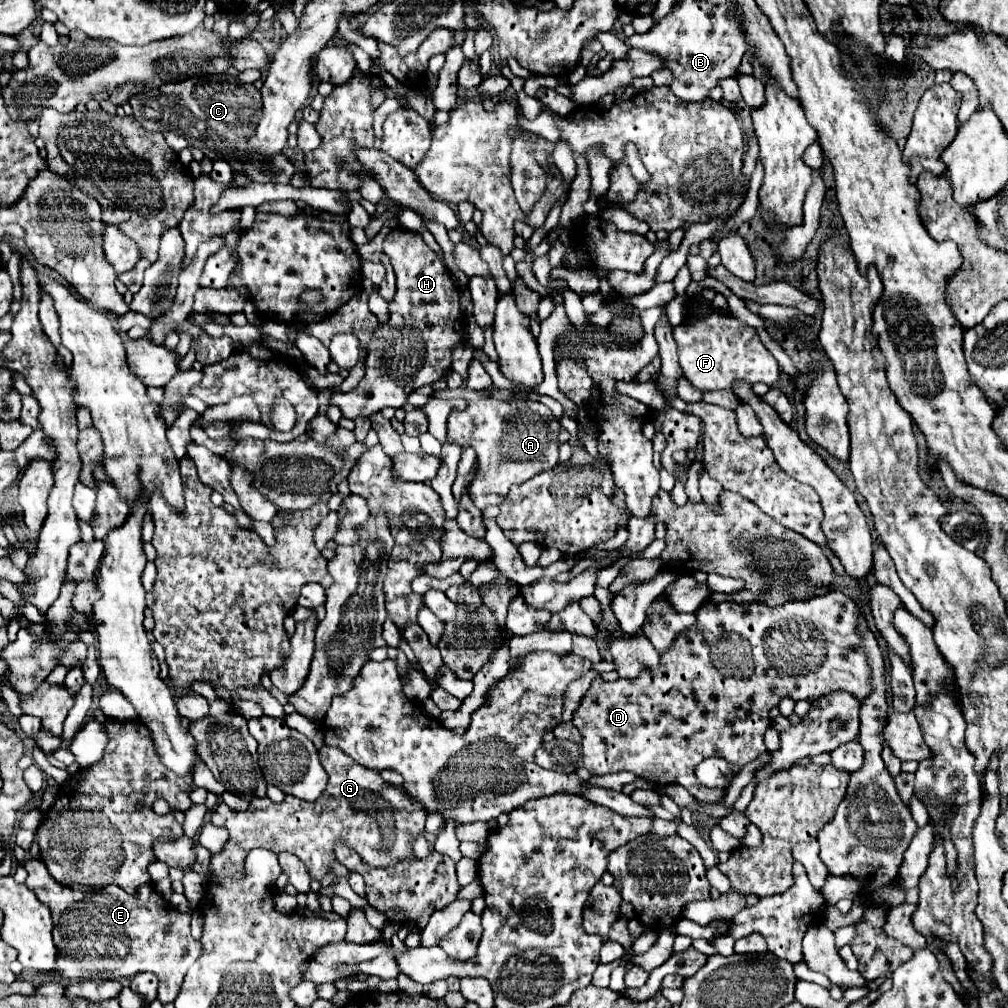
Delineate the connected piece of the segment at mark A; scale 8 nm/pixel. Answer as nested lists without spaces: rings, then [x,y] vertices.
[[[493,395],[479,397],[477,401],[467,401],[463,411],[453,409],[449,413],[447,441],[459,445],[461,449],[473,447],[477,453],[477,473],[473,487],[469,487],[469,497],[477,509],[487,509],[489,505],[501,505],[505,501],[509,487],[537,473],[553,469],[559,463],[559,431],[561,425],[539,401],[513,397],[509,401],[499,401]]]

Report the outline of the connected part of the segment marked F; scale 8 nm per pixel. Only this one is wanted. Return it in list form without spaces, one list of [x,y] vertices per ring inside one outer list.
[[[689,303],[687,315],[681,325],[673,327],[673,337],[679,347],[679,363],[683,377],[701,393],[733,389],[735,383],[767,383],[773,385],[779,379],[779,363],[761,343],[755,327],[743,325],[733,315],[719,313],[717,309],[707,309],[711,313],[701,313],[701,307]]]

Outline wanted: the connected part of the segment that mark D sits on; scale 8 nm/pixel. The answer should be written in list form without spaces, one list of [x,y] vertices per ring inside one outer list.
[[[831,591],[823,597],[815,597],[811,601],[803,601],[803,603],[785,603],[779,607],[765,607],[761,603],[735,603],[735,601],[723,601],[723,603],[709,603],[703,609],[697,609],[697,625],[693,629],[689,629],[687,633],[683,633],[675,645],[661,655],[661,665],[657,673],[649,673],[643,671],[637,679],[617,679],[615,683],[607,683],[603,679],[595,679],[589,687],[589,691],[581,697],[577,711],[573,713],[573,725],[583,733],[583,743],[581,743],[581,755],[583,755],[583,767],[589,769],[595,775],[607,775],[607,773],[619,773],[619,771],[631,771],[641,779],[647,779],[653,785],[683,785],[693,797],[697,797],[699,801],[707,801],[707,803],[715,803],[717,799],[721,799],[725,795],[725,791],[717,791],[717,789],[707,789],[703,785],[697,783],[695,779],[695,767],[705,759],[705,757],[723,757],[729,761],[729,765],[733,767],[733,771],[737,773],[743,765],[747,765],[749,761],[757,759],[761,753],[767,751],[765,743],[763,743],[763,735],[769,727],[769,717],[767,711],[771,707],[777,707],[779,701],[783,697],[793,697],[795,701],[817,701],[817,697],[823,697],[825,693],[837,691],[837,689],[845,689],[849,693],[853,693],[859,701],[863,701],[869,693],[871,693],[871,669],[869,669],[869,661],[867,661],[867,653],[865,647],[861,645],[861,637],[857,633],[857,625],[859,625],[859,611],[857,611],[857,603],[847,597],[841,591]]]

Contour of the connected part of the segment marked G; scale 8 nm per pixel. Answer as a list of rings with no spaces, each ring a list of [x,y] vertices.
[[[321,747],[319,759],[329,775],[329,783],[317,801],[303,801],[287,795],[283,803],[273,803],[269,797],[255,799],[247,811],[233,811],[225,803],[217,805],[211,813],[211,823],[225,827],[229,839],[223,851],[211,855],[209,881],[215,877],[239,877],[247,853],[257,847],[273,853],[293,853],[305,863],[315,881],[323,881],[331,875],[337,841],[347,843],[373,867],[389,867],[397,861],[415,859],[413,843],[425,831],[423,807],[413,801],[405,789],[387,785],[377,771],[365,769],[335,747]]]

